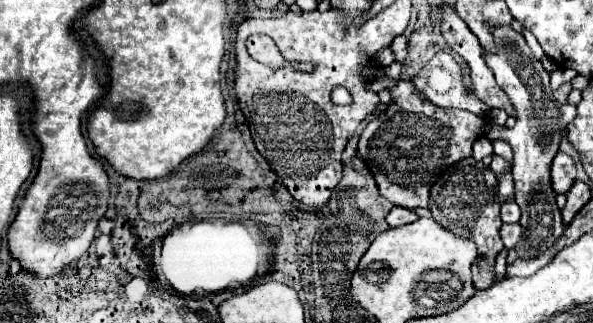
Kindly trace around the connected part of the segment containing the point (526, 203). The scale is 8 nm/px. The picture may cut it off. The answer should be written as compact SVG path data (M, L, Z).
M497 27L493 35L499 45L499 53L497 55L485 53L487 65L495 73L497 85L507 93L517 113L515 115L517 125L513 129L492 123L485 125L487 139L491 141L503 139L513 149L511 173L515 181L515 201L521 207L519 223L523 227L521 241L513 251L509 251L507 257L507 261L513 263L521 255L533 257L545 251L563 233L565 225L561 221L561 211L555 203L555 191L551 189L551 161L559 151L559 143L567 125L577 115L577 107L563 107L559 101L555 103L553 93L549 89L549 73L543 69L543 65L537 59L531 59L531 51L521 33L515 33L511 27Z

